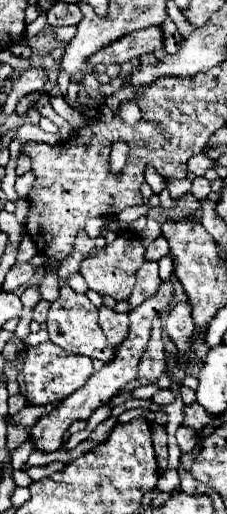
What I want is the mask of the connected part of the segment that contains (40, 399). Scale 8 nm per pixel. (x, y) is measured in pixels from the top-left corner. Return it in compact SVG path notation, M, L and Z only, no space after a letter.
M42 342L38 346L26 348L24 366L22 366L27 398L31 405L41 406L58 402L78 388L86 384L86 380L94 374L92 360L78 354L68 354L66 350L58 348L54 342Z

